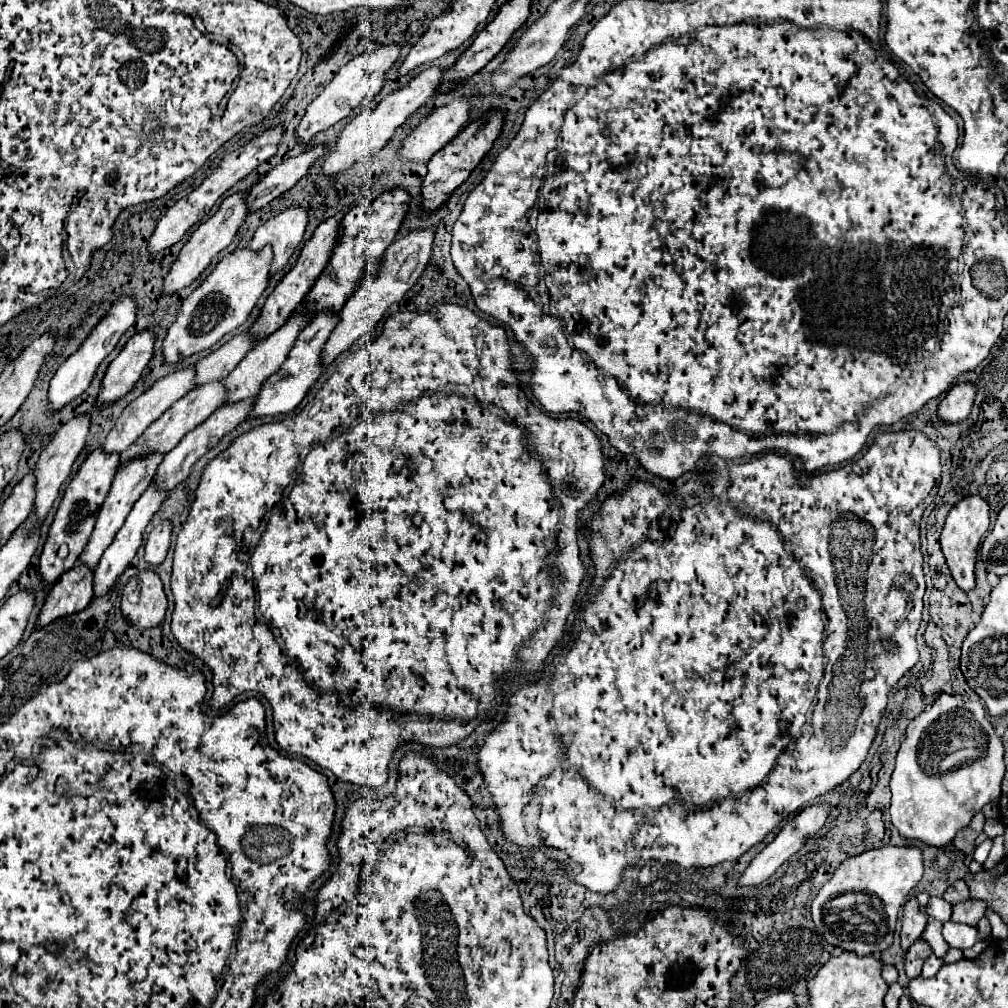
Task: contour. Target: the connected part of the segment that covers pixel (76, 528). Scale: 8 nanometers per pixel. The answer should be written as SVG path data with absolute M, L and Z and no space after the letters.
M98 447L86 457L86 461L80 465L76 477L72 479L72 483L66 487L64 499L56 511L54 523L50 527L50 533L44 543L40 563L38 563L38 571L44 579L44 583L54 583L62 573L66 573L68 569L72 569L76 565L80 553L88 545L88 539L94 531L100 505L104 503L104 499L108 495L108 489L112 485L112 477L116 473L118 465L120 465L118 453L106 453L102 447Z

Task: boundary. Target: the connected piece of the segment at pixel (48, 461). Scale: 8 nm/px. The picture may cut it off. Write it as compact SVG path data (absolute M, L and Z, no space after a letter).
M76 415L72 417L68 423L64 423L58 433L52 437L52 441L48 443L48 447L42 451L38 463L36 463L36 501L34 501L34 511L38 513L38 517L46 517L46 513L50 511L54 499L58 497L60 493L60 487L62 483L66 481L66 477L70 475L72 471L72 463L76 461L78 453L84 449L86 445L86 439L88 439L88 431L90 431L90 425L92 425L92 417L90 415Z

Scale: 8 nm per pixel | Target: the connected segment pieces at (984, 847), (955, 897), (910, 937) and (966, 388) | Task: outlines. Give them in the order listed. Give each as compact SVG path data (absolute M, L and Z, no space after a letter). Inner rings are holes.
M988 837L988 839L984 839L984 841L976 847L976 851L974 851L974 855L972 855L972 857L974 857L974 861L978 861L978 863L982 865L982 863L988 859L988 853L990 853L992 845L994 845L994 839L990 839L990 837Z
M956 881L954 885L950 885L948 887L948 891L944 893L944 899L948 901L948 903L962 903L962 901L966 901L966 899L970 899L970 891L968 891L968 885L964 883L964 881Z
M910 897L904 905L904 915L902 915L902 931L900 931L902 951L908 951L910 945L916 939L920 939L922 931L926 929L926 919L928 919L928 915L920 911L916 897Z
M956 383L938 405L938 417L944 423L960 423L970 415L976 389L972 383Z

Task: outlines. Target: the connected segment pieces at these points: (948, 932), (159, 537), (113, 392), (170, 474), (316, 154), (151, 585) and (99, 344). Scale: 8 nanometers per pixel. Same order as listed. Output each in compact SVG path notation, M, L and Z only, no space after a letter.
M946 921L944 923L944 939L950 947L956 949L968 949L972 947L976 941L980 941L980 933L976 927L970 925L960 925L954 921Z
M162 521L158 527L154 527L154 531L148 535L146 541L146 561L156 567L160 565L170 549L170 535L172 535L172 521Z
M144 329L128 339L120 355L108 365L106 377L102 381L102 391L98 401L102 405L114 403L124 397L140 379L142 371L154 357L154 331Z
M254 395L254 397L248 397L248 399L242 399L242 401L236 401L236 403L226 403L224 407L216 409L216 413L212 413L212 417L208 417L204 423L200 423L196 429L192 429L192 431L180 441L180 445L176 445L176 449L172 449L172 451L168 451L168 453L164 455L164 461L160 463L154 481L156 481L160 487L168 489L168 491L174 489L178 483L182 483L182 481L188 477L190 467L198 461L198 457L202 457L208 449L212 449L212 447L220 441L220 437L224 437L226 433L230 433L234 427L238 427L242 421L246 421L246 419L250 417L250 411L252 411L254 403L256 403L256 395Z
M314 145L314 147L306 149L304 153L290 157L290 159L284 159L280 165L276 165L268 175L264 175L250 189L248 199L246 199L250 211L256 211L256 209L268 205L274 197L292 189L294 183L298 183L308 173L312 163L326 153L326 149L328 149L326 145Z
M154 569L130 577L122 593L122 613L140 629L162 623L166 613L166 593L160 575Z
M120 295L118 301L114 301L112 307L108 309L108 313L100 319L100 323L90 331L90 335L80 345L80 349L74 355L70 355L58 367L58 371L54 373L54 377L50 381L50 391L48 391L48 399L50 399L52 411L62 409L66 403L70 403L74 397L82 395L88 389L88 385L90 385L90 381L92 381L98 365L102 363L102 359L112 353L112 349L116 347L118 339L126 333L128 327L132 327L136 323L136 307L138 305L136 305L136 297L134 295Z

